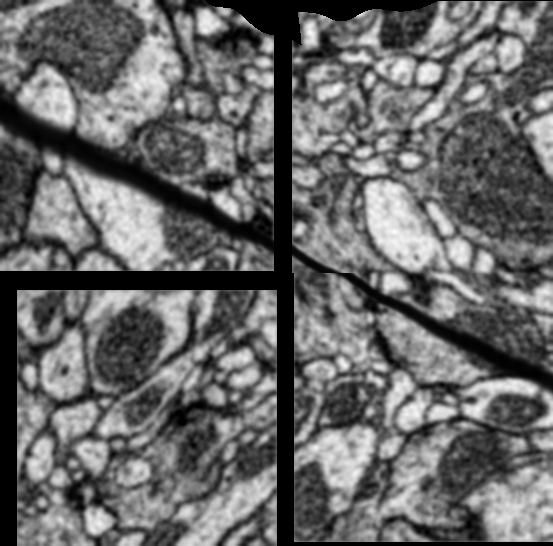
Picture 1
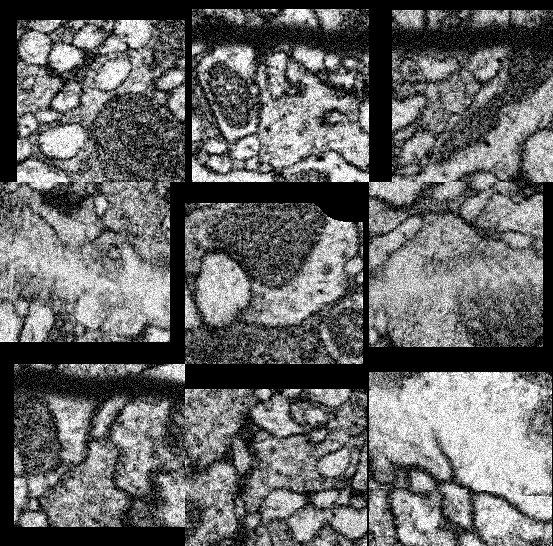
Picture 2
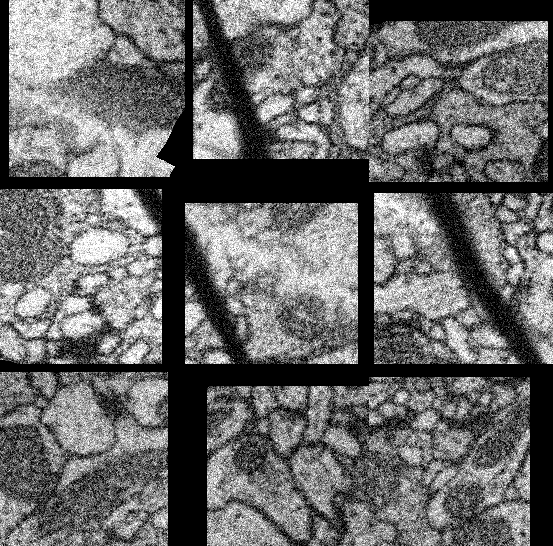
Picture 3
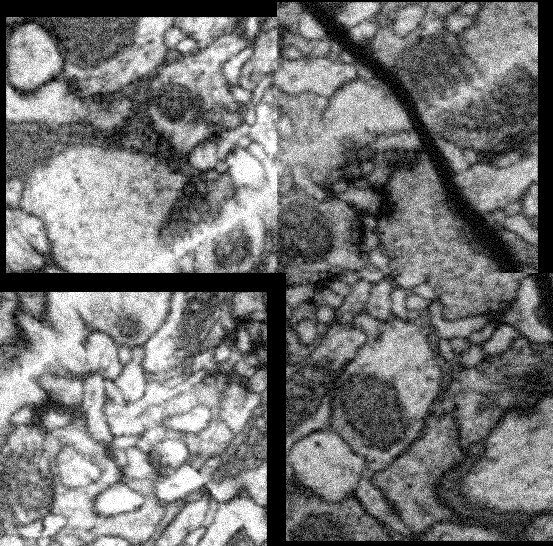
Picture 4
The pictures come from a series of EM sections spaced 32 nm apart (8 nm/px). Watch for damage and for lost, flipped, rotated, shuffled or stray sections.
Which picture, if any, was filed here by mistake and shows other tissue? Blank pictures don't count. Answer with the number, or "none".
none

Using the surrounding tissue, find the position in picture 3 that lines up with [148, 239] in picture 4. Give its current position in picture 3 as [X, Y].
[521, 540]

